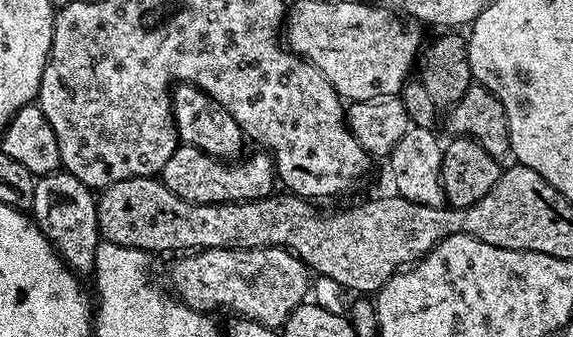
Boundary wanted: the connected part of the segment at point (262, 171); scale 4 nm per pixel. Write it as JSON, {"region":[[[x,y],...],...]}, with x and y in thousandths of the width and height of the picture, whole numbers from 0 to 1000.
{"region":[[[311,430],[309,445],[284,487],[277,519],[283,540],[305,582],[312,582],[328,599],[347,605],[382,605],[384,599],[436,599],[454,588],[471,585],[480,555],[480,496],[476,472],[461,451],[442,451],[429,475],[400,478],[370,469],[361,451],[354,451],[339,433]]]}

